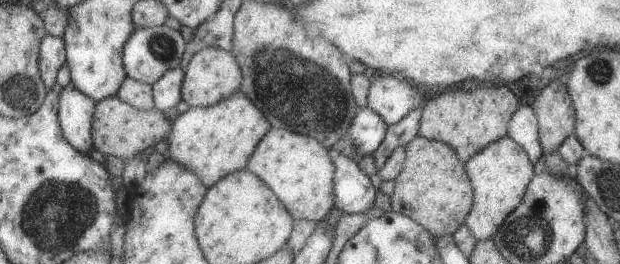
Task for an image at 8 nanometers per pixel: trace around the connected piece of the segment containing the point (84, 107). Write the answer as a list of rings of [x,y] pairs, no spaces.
[[[72,84],[58,94],[58,123],[63,138],[79,152],[92,148],[91,119],[95,103]]]

